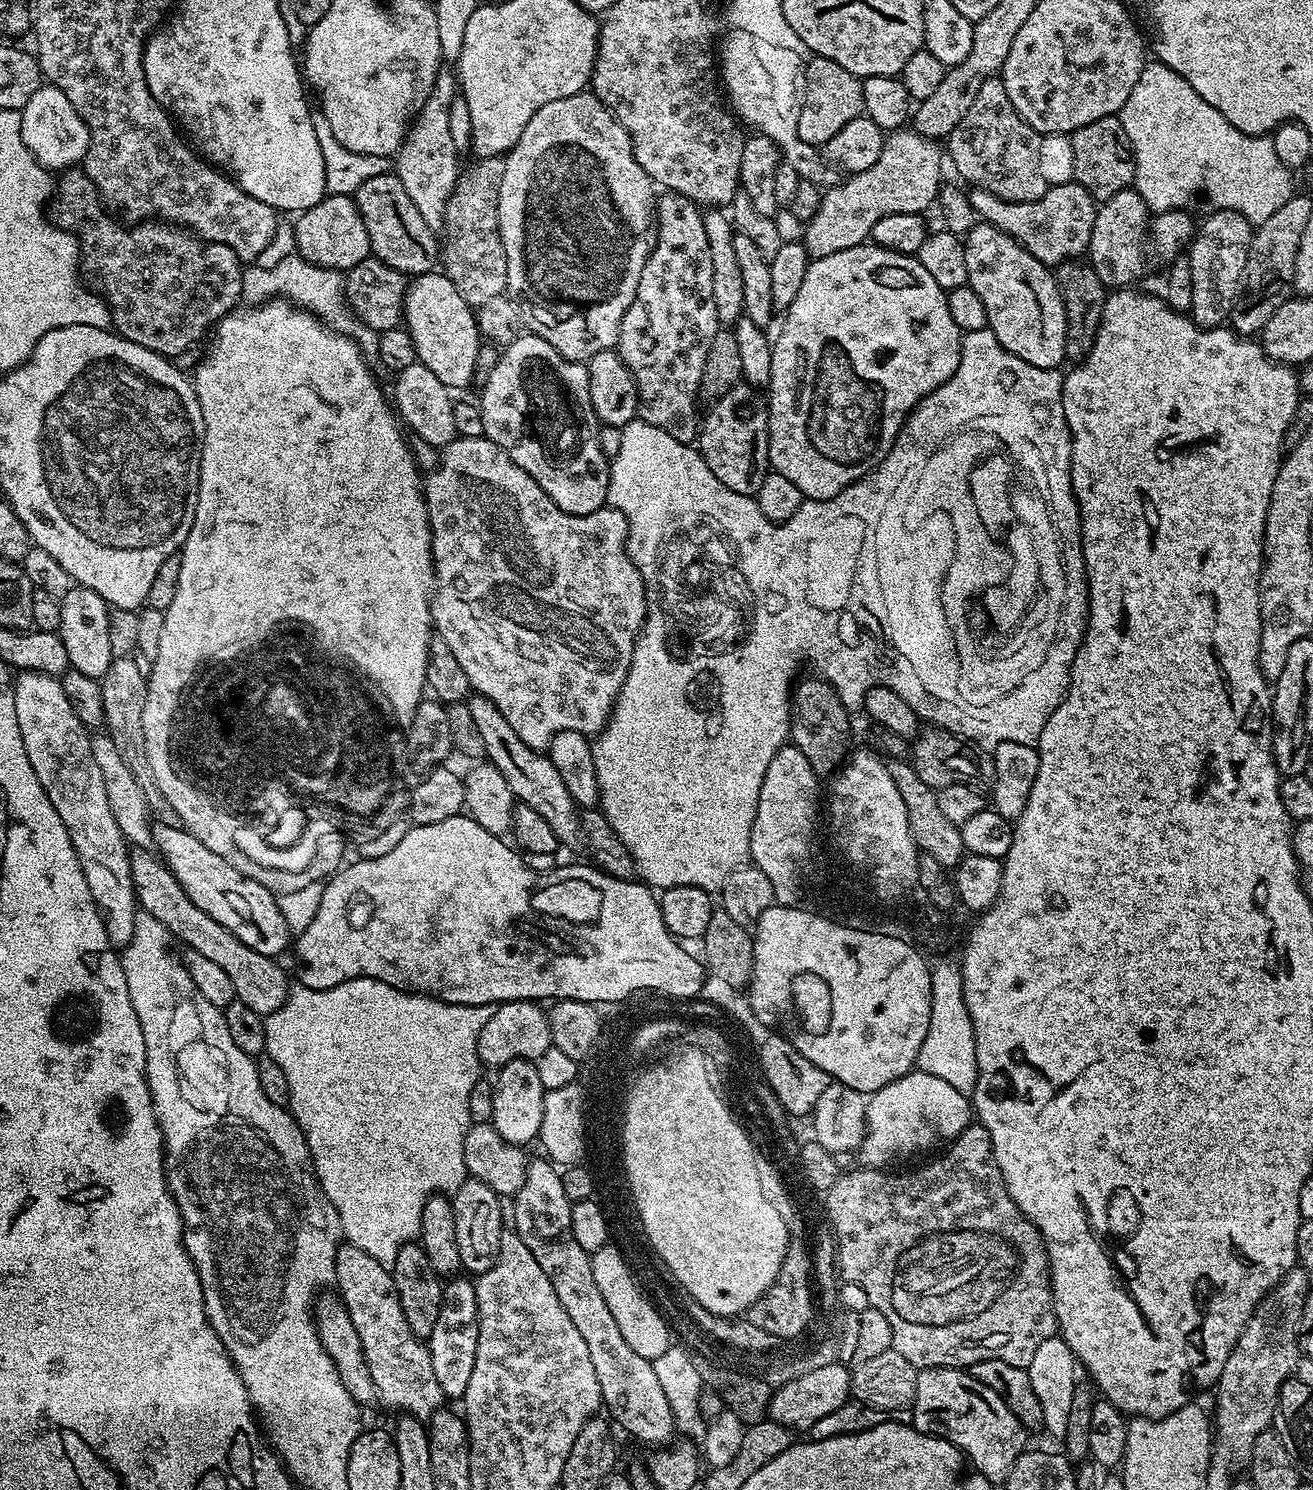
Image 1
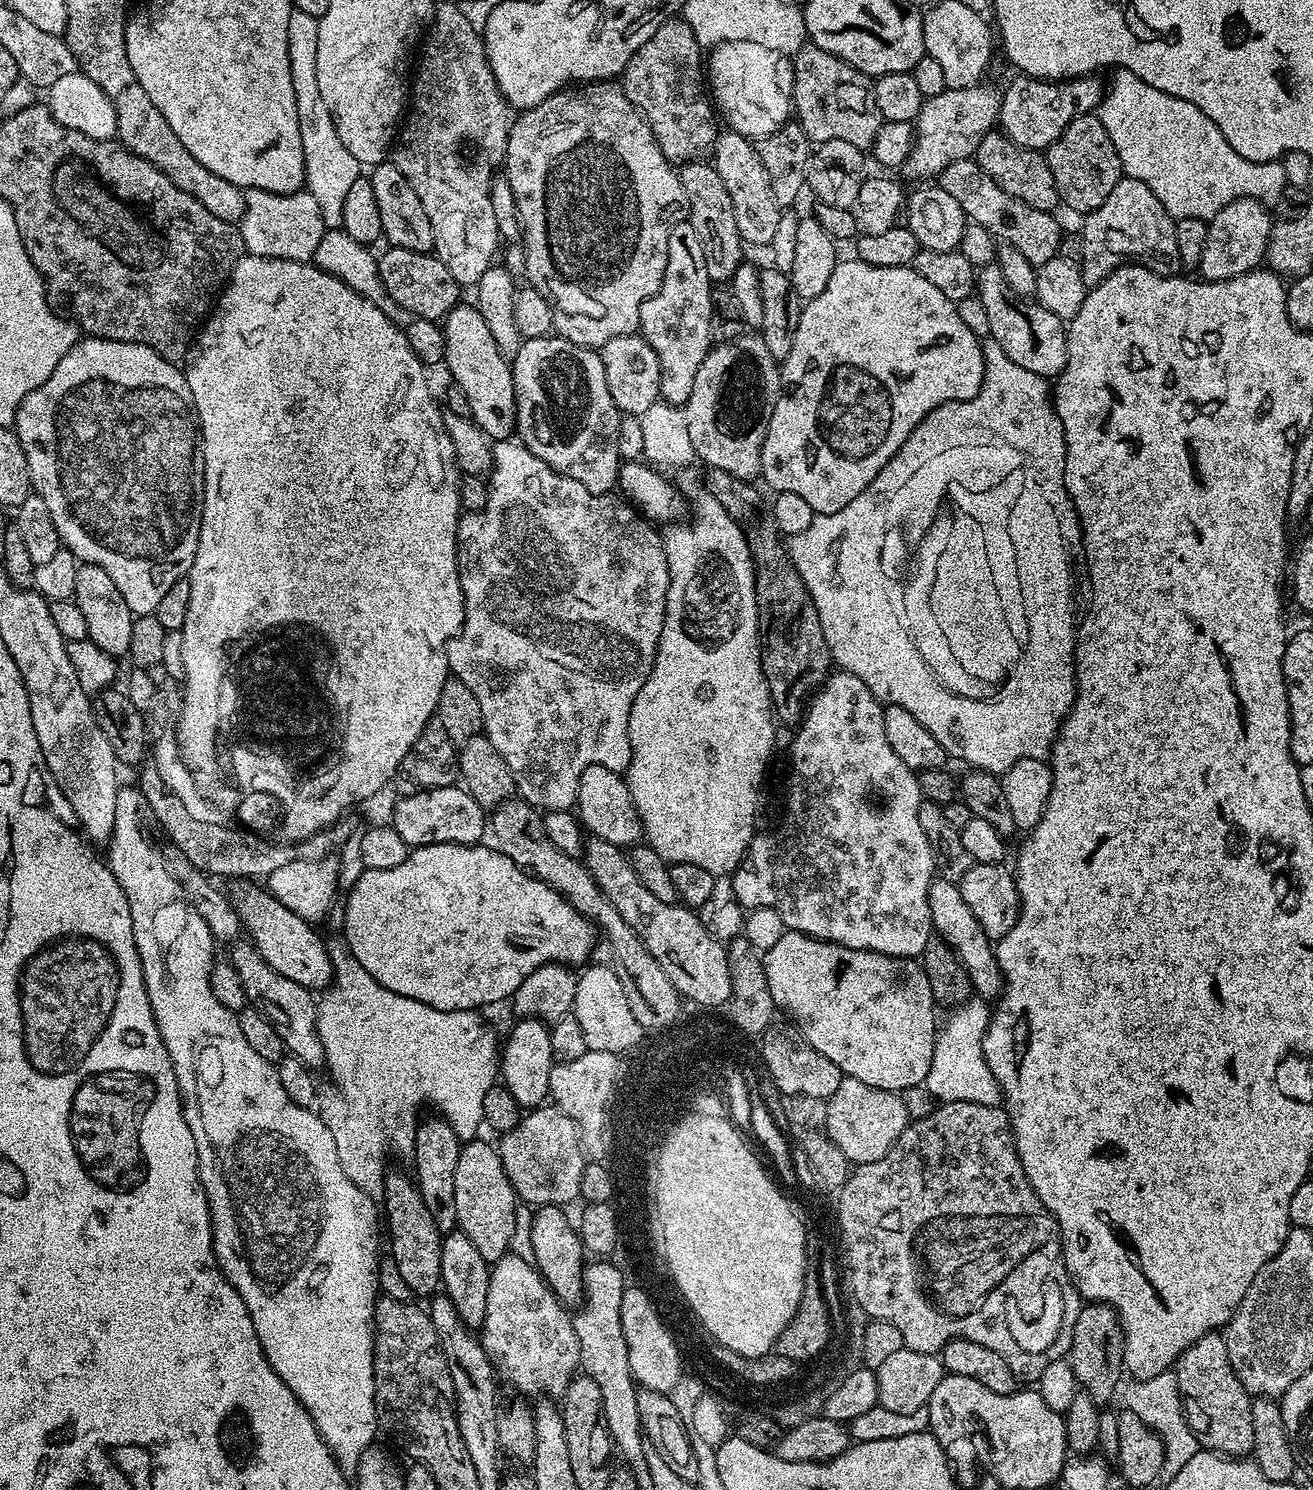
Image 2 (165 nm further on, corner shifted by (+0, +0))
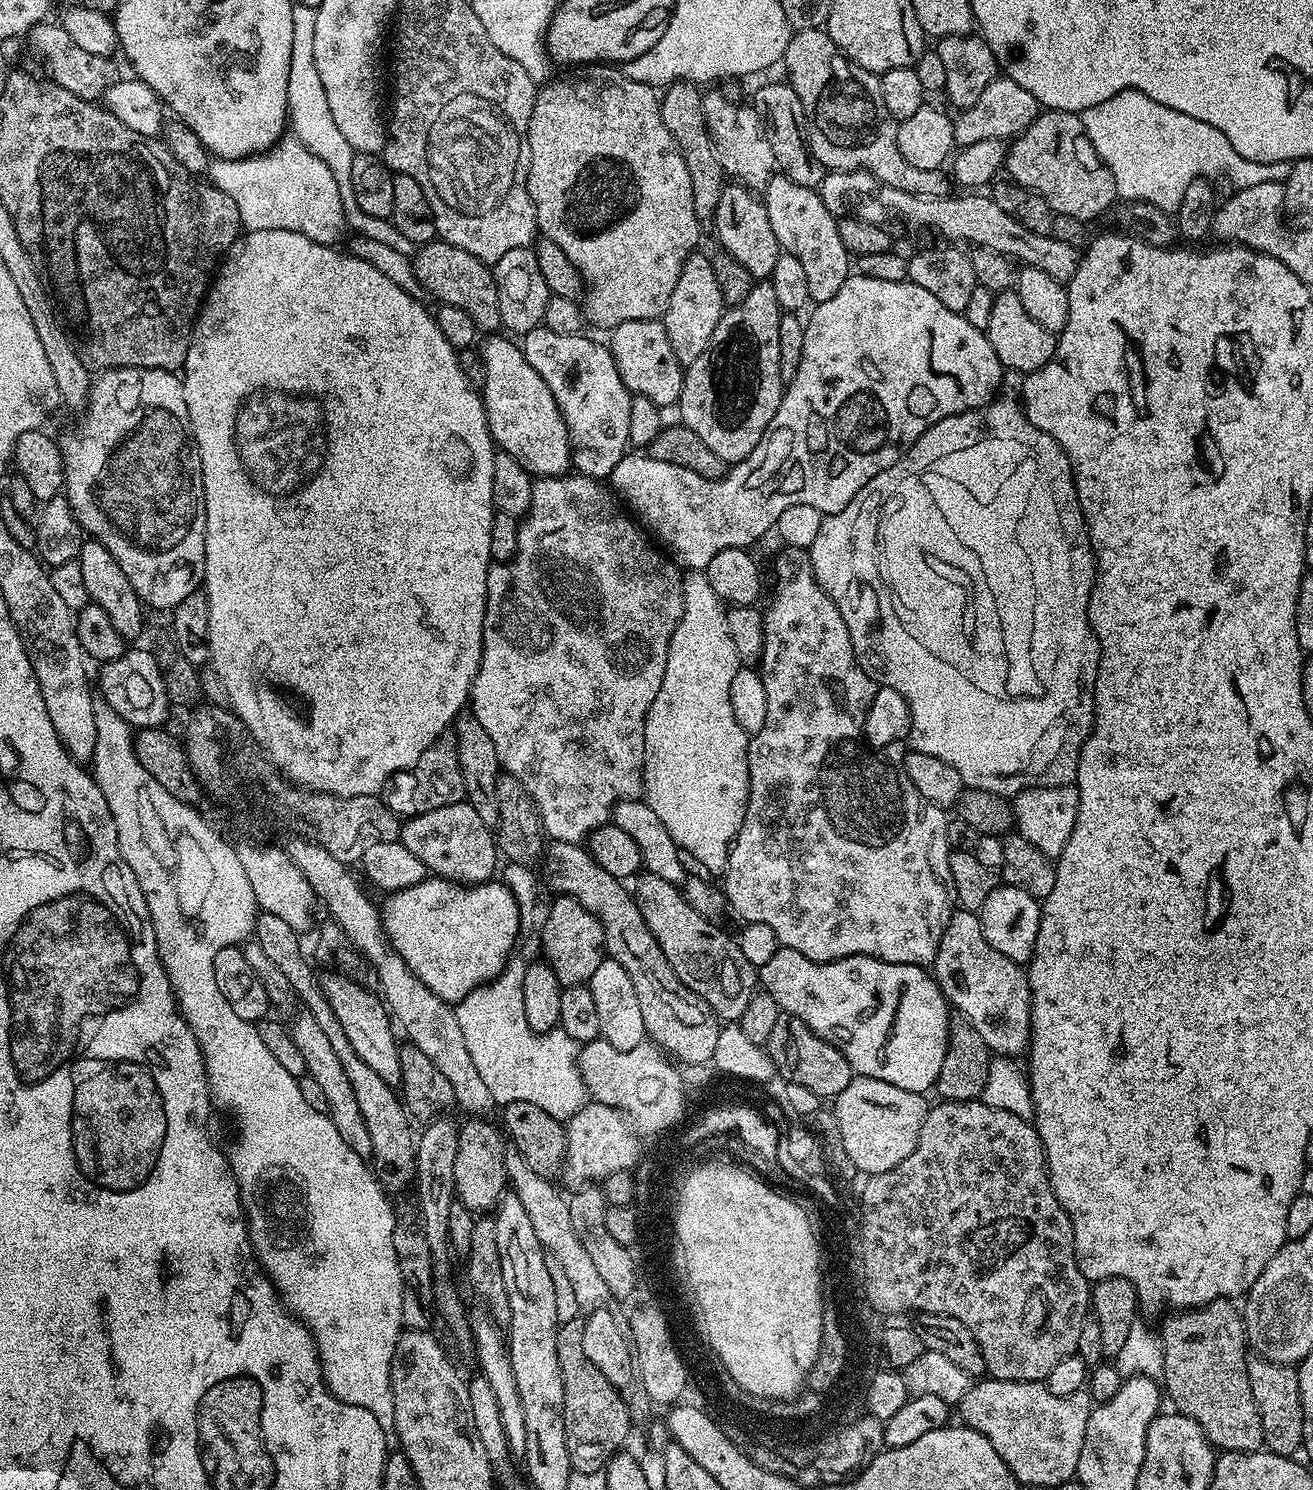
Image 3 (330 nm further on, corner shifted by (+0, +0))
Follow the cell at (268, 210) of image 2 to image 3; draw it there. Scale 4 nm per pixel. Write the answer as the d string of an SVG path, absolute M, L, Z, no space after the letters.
M295 138L281 139L280 143L268 151L243 160L213 159L208 165L207 177L218 190L230 194L234 198L234 206L238 206L241 225L247 231L258 230L294 230L298 234L306 234L319 244L339 245L344 232L348 228L346 214L342 210L342 194L338 194L338 182L334 174L330 174L330 166L322 162L306 146L302 146Z

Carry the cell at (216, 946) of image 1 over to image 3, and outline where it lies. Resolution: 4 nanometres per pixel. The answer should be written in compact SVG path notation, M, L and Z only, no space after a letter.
M306 1010L301 1011L301 1016L293 1024L290 1024L290 1031L294 1038L294 1046L302 1053L304 1071L314 1082L318 1082L320 1088L326 1093L327 1114L334 1122L338 1134L342 1134L342 1142L354 1150L354 1154L368 1158L372 1155L370 1144L370 1130L366 1128L366 1118L362 1118L362 1109L358 1106L358 1098L346 1079L346 1070L342 1070L342 1062L334 1054L326 1033L318 1027L318 1022Z

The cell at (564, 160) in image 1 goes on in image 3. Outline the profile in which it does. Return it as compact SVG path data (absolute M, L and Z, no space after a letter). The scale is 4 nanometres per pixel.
M607 62L576 66L565 72L568 72L565 76L557 75L549 79L537 91L534 110L530 114L530 126L526 137L526 167L528 193L534 202L536 225L543 239L555 242L566 254L566 258L570 258L570 262L574 262L574 266L580 271L586 289L582 296L582 307L589 325L597 324L600 328L611 330L622 322L661 319L670 302L670 294L674 294L674 286L678 286L678 274L682 274L682 266L688 255L697 251L699 244L696 243L700 240L702 218L694 210L690 170L686 170L686 162L682 162L682 154L670 130L666 130L666 122L662 122L657 89L651 88L649 84L634 82L634 78L630 78L619 67Z

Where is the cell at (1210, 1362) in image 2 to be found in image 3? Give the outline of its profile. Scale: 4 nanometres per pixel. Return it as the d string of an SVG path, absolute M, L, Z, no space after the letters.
M1231 1299L1215 1300L1203 1304L1200 1308L1176 1310L1158 1332L1158 1339L1164 1348L1164 1372L1162 1388L1172 1399L1171 1407L1184 1416L1194 1418L1198 1426L1212 1443L1212 1447L1226 1452L1259 1452L1264 1448L1262 1434L1262 1418L1258 1414L1258 1406L1254 1394L1250 1390L1248 1377L1249 1357L1246 1353L1246 1337L1244 1334L1244 1317L1241 1309L1236 1308Z

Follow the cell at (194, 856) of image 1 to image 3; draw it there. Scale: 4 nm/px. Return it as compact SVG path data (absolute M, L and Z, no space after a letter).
M325 975L322 985L330 1002L330 1010L334 1010L334 1018L342 1022L342 1030L346 1030L346 1038L350 1038L350 1046L354 1046L358 1058L362 1058L362 1062L366 1062L370 1070L376 1071L382 1077L382 1082L393 1086L399 1085L402 1078L401 1045L396 1044L397 1029L383 999L373 989L372 993L370 989L355 984L352 981L355 979L347 975L333 975L328 977Z

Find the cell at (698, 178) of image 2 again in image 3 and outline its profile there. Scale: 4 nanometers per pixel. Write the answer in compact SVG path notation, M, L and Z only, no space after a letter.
M690 80L672 81L663 89L660 96L660 113L662 122L666 122L666 130L670 130L682 154L682 162L686 162L686 170L690 170L694 210L701 218L711 217L718 206L718 198L724 189L726 175L719 165L718 158L715 157L714 146L711 145L710 134L707 133L701 89Z

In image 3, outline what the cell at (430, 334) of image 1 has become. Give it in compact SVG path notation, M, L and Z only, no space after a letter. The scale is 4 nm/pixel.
M492 334L487 337L478 351L484 363L484 383L482 395L484 409L488 419L488 429L492 434L492 443L503 455L514 458L534 478L545 476L562 476L569 471L572 463L572 447L566 430L566 422L558 410L558 402L554 402L554 394L550 394L550 386L542 382L542 374L530 366L523 347L515 339L507 335Z

